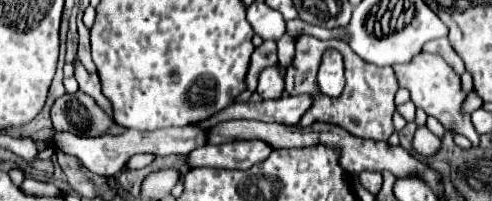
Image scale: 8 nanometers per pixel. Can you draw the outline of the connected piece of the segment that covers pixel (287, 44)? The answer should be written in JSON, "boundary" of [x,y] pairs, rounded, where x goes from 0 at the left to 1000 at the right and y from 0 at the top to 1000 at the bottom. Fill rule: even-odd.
{"boundary":[[[579,164],[571,184],[571,204],[563,204],[563,274],[567,274],[567,313],[575,333],[583,333],[596,294],[596,184],[587,164]]]}

